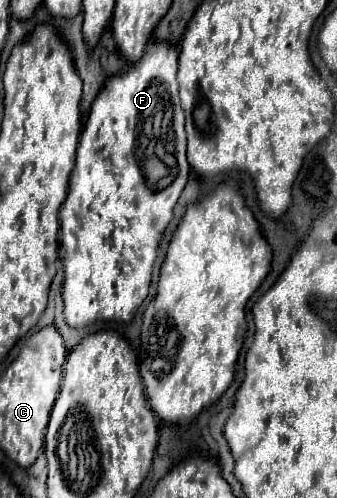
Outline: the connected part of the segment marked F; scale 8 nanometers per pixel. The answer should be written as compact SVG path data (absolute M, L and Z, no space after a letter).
M151 40L145 46L145 52L141 56L139 62L131 64L123 74L119 76L111 76L105 80L101 92L97 94L97 98L91 104L83 134L79 138L79 148L77 148L77 160L75 160L75 168L71 172L69 178L69 194L65 198L65 202L59 208L59 240L61 240L61 254L63 254L63 264L65 264L65 278L63 278L63 302L65 302L65 322L73 328L83 328L87 324L93 324L97 320L119 320L119 322L129 322L137 308L141 306L141 302L147 298L147 288L151 282L151 272L153 272L153 264L157 258L157 246L159 240L173 216L173 206L179 198L179 194L183 192L187 178L189 178L189 162L185 158L185 116L183 116L183 108L179 104L179 90L177 90L177 58L179 52L169 44L169 42L159 42L159 40Z

